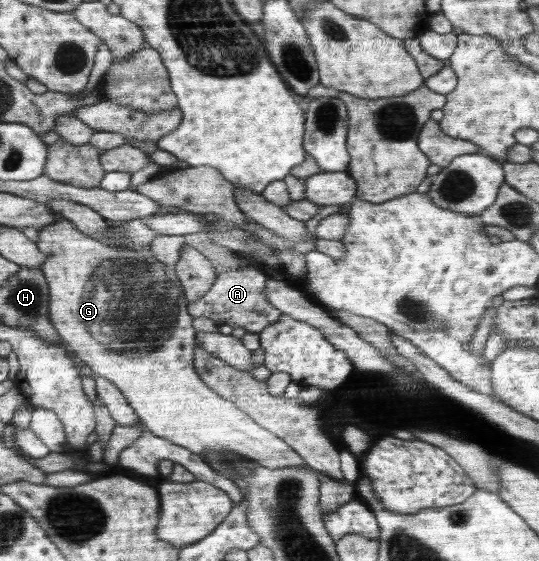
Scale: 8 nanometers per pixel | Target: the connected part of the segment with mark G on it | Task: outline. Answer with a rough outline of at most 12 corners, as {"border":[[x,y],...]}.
{"border":[[56,211],[52,325],[148,432],[306,461],[202,382],[173,266]]}

